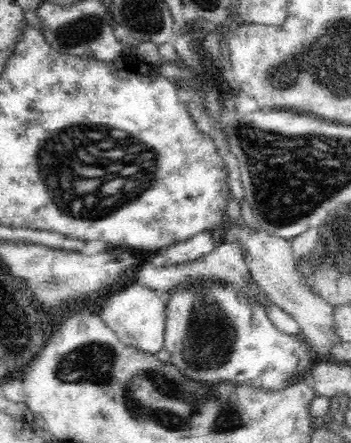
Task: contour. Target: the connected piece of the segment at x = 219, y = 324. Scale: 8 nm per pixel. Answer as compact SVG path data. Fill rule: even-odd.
M201 281L173 290L165 297L166 321L163 347L170 354L170 361L199 383L217 384L221 381L251 385L267 389L284 389L296 380L302 380L312 367L310 352L297 340L296 335L279 332L269 320L263 306L255 303L237 285L221 281Z

